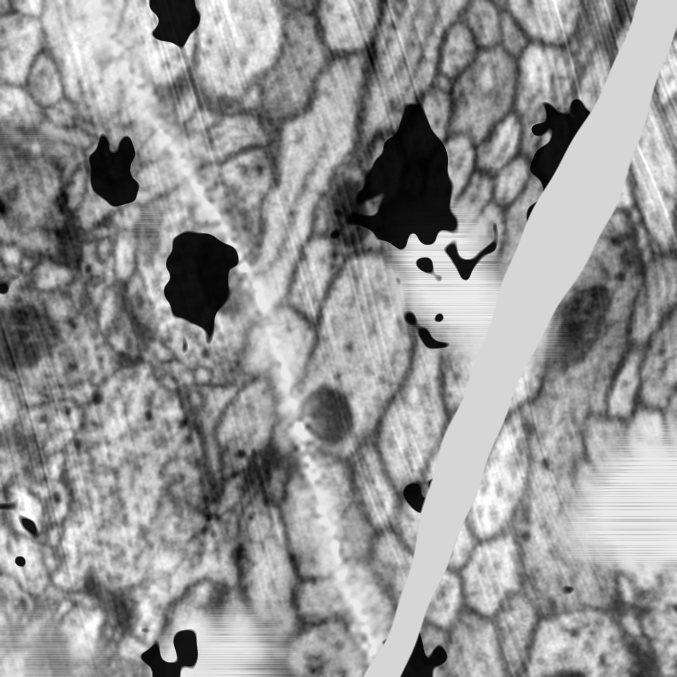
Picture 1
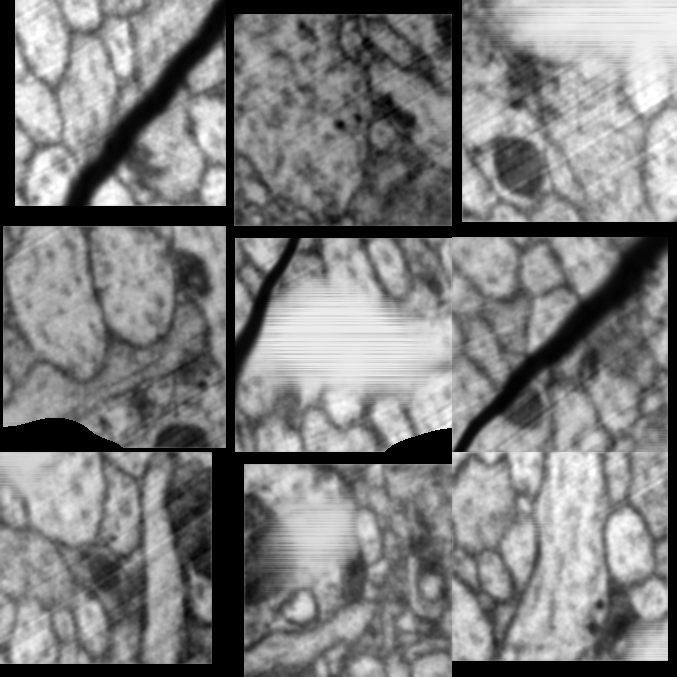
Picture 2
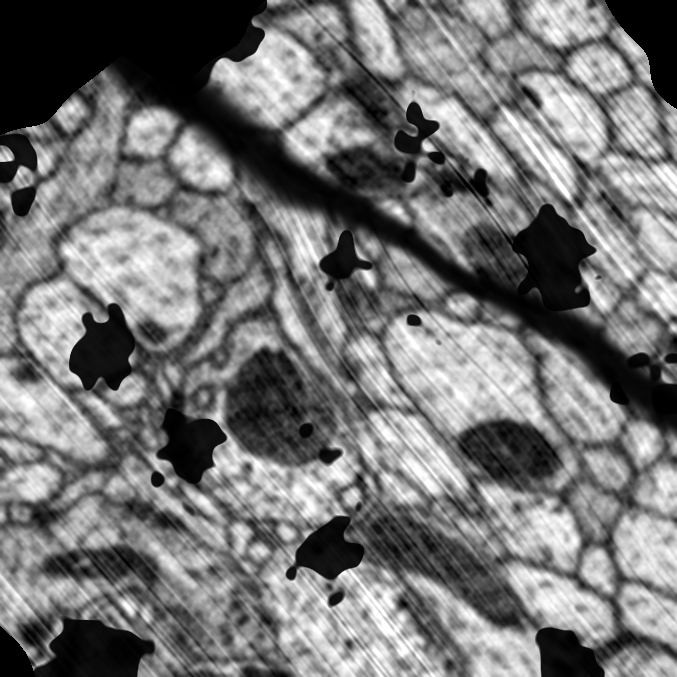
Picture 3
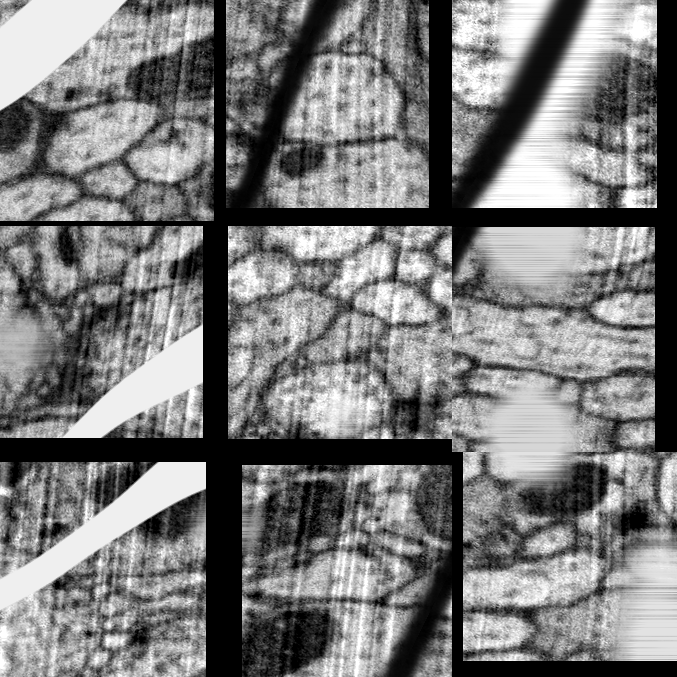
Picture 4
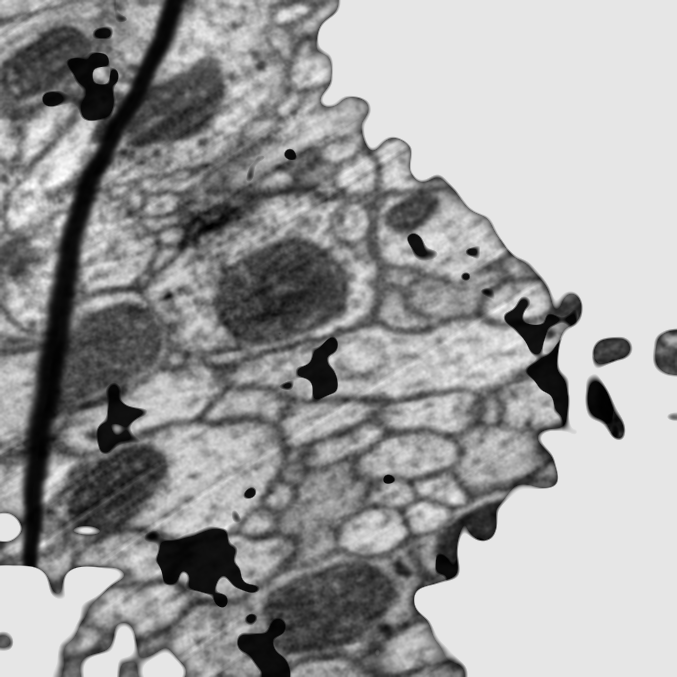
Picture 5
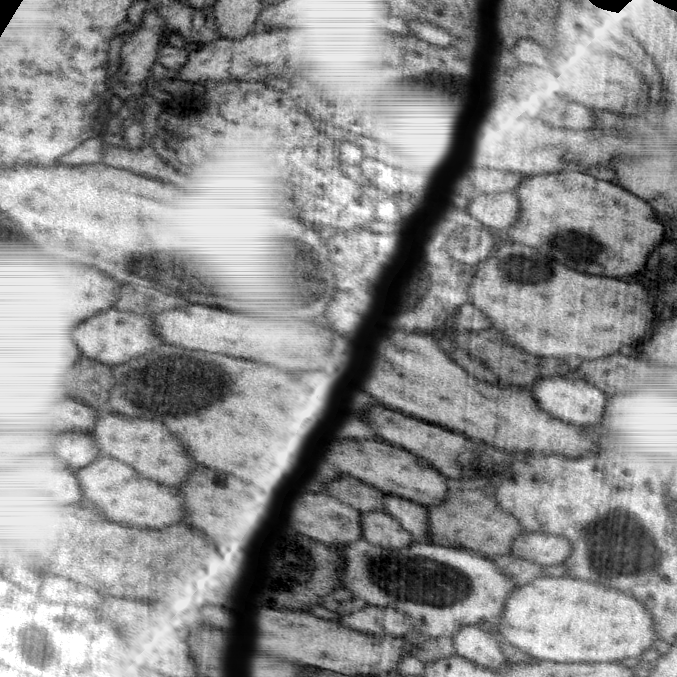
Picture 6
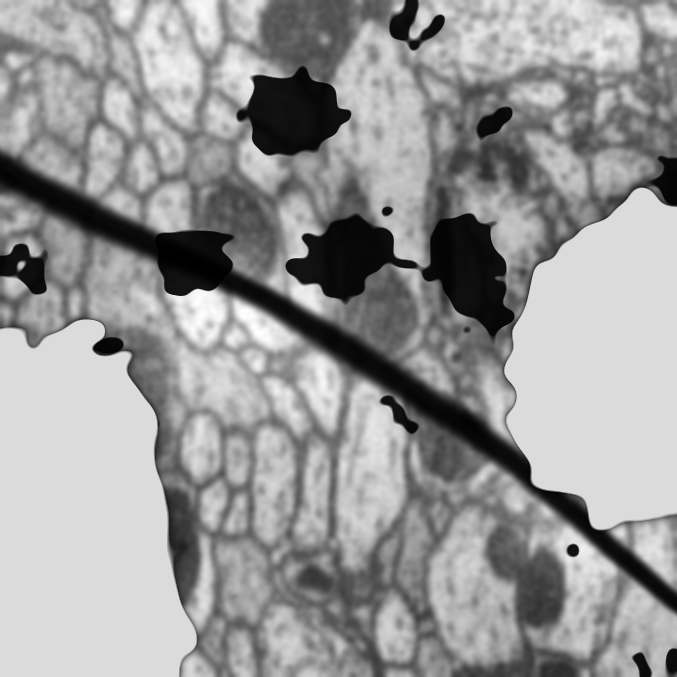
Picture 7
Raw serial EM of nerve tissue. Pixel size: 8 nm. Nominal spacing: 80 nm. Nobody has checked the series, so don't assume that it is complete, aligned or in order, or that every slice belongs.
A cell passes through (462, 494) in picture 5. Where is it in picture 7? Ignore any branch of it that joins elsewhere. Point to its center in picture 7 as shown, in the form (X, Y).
(235, 524)

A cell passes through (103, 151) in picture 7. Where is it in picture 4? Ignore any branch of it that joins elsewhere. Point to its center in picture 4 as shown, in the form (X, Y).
(396, 302)

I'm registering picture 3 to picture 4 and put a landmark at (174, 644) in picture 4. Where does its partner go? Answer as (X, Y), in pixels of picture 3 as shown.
(252, 489)

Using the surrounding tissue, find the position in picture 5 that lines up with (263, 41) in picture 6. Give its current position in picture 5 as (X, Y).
(47, 167)

